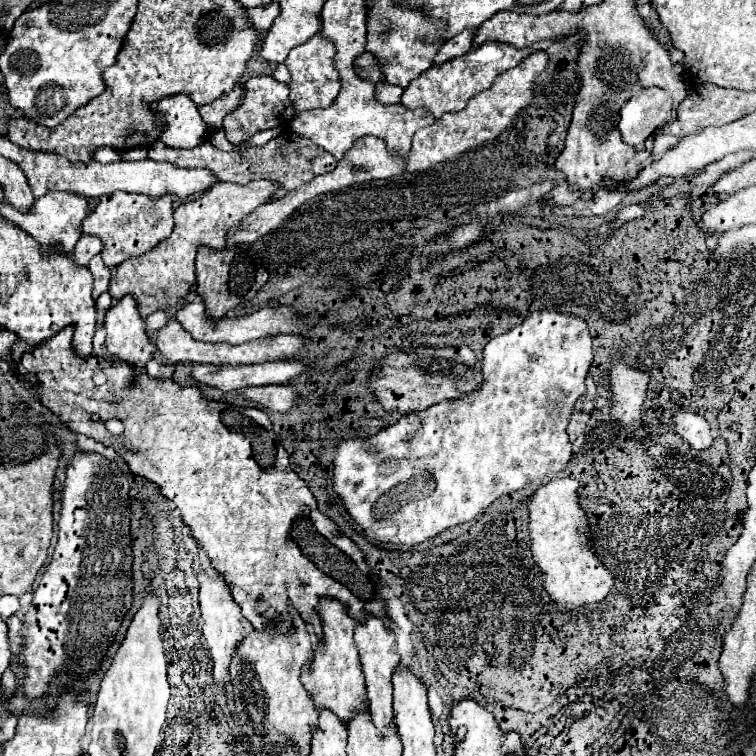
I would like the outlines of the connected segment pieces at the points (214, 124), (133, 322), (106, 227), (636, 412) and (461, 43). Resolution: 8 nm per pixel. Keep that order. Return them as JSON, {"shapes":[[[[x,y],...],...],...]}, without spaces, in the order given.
{"shapes":[[[[236,84],[236,88],[228,96],[224,96],[224,98],[212,102],[212,104],[206,104],[206,106],[198,108],[200,114],[202,114],[202,118],[204,118],[204,122],[208,124],[208,134],[212,134],[214,130],[222,128],[222,118],[240,104],[238,98],[240,98],[240,84]]],[[[122,296],[112,302],[104,318],[104,328],[108,332],[108,352],[118,360],[132,364],[136,372],[140,372],[156,352],[156,346],[152,346],[152,340],[146,334],[146,320],[140,316],[136,298],[132,296]]],[[[114,192],[102,196],[96,210],[82,222],[82,230],[86,234],[94,234],[104,242],[102,258],[108,268],[118,266],[130,256],[140,256],[146,250],[154,248],[160,240],[168,238],[174,228],[172,220],[172,198],[164,196],[158,200],[150,200],[142,194],[128,194],[128,192]]],[[[614,362],[612,366],[612,396],[614,404],[610,406],[610,412],[616,420],[628,424],[630,430],[634,430],[634,438],[646,438],[640,420],[640,408],[646,396],[648,376],[644,372],[638,372],[622,362]]],[[[466,28],[464,32],[452,36],[438,52],[434,64],[440,64],[440,62],[446,62],[446,60],[452,60],[452,58],[458,58],[458,56],[464,56],[470,48],[472,48],[472,38],[474,38],[476,30],[474,28]]]]}

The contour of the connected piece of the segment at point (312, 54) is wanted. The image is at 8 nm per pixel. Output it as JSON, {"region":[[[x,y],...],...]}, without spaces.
{"region":[[[320,32],[314,34],[302,46],[290,50],[284,64],[292,74],[292,80],[290,80],[288,88],[290,88],[290,100],[294,104],[296,114],[302,112],[302,110],[326,108],[334,102],[336,94],[340,92],[340,82],[338,82],[338,72],[334,70],[334,64],[332,64],[332,54],[334,54],[332,44],[328,40],[322,40]]]}

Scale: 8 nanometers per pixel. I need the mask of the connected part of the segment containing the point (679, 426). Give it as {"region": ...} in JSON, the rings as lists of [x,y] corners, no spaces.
{"region":[[[676,412],[672,416],[672,428],[680,438],[684,438],[696,450],[704,450],[712,444],[708,422],[694,412]]]}

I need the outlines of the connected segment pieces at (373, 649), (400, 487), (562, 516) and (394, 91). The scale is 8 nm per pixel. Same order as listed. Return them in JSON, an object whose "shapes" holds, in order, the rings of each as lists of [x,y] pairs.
{"shapes":[[[[366,616],[364,622],[356,624],[354,630],[354,642],[360,652],[360,662],[362,662],[362,672],[366,678],[366,692],[368,692],[368,702],[370,702],[370,714],[372,722],[376,728],[384,728],[386,724],[392,722],[392,684],[390,676],[394,668],[400,664],[400,654],[396,648],[394,632],[380,620],[378,616]]],[[[548,310],[530,314],[522,324],[492,338],[484,346],[484,350],[482,350],[482,378],[484,380],[478,390],[472,390],[472,394],[468,394],[460,400],[438,402],[424,412],[406,414],[396,424],[380,430],[378,434],[374,434],[366,440],[354,438],[348,442],[340,442],[336,458],[334,458],[334,490],[336,490],[336,494],[342,498],[344,506],[352,514],[352,518],[364,528],[366,536],[380,540],[380,542],[414,546],[414,544],[420,544],[420,542],[440,534],[446,528],[470,522],[472,518],[482,514],[488,508],[488,504],[492,504],[502,494],[520,490],[522,486],[526,486],[534,480],[548,480],[566,468],[566,464],[570,462],[570,440],[566,434],[566,426],[568,426],[574,402],[582,396],[582,392],[586,388],[584,378],[588,374],[590,364],[592,364],[592,338],[590,338],[590,332],[588,332],[588,326],[584,320],[580,320],[578,316],[570,316],[570,314],[562,314],[562,312],[548,312]]],[[[550,480],[546,486],[540,486],[532,500],[530,500],[530,538],[532,538],[532,554],[538,562],[540,570],[544,572],[544,590],[550,594],[550,598],[558,604],[560,610],[576,610],[582,604],[600,602],[606,598],[606,594],[612,590],[614,576],[608,568],[600,564],[594,550],[590,550],[590,556],[586,556],[586,542],[588,542],[588,520],[584,510],[578,506],[578,482],[576,480]]],[[[378,82],[376,84],[376,100],[382,102],[382,104],[396,104],[402,96],[402,88],[398,86],[390,86],[390,84],[384,84],[384,82]]]]}

